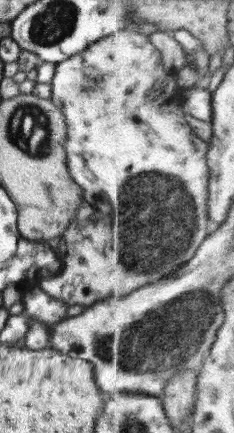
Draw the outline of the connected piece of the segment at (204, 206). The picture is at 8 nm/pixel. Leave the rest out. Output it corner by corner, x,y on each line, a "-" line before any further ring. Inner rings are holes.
133,23
133,28
128,27
125,29
125,32
122,34
110,34
107,37
101,38
99,41
87,46
83,51
78,52
78,54
73,54
70,58
63,60
62,62
57,63
54,66
54,72
51,77
51,81
49,81
50,86
50,98
48,99
60,112
63,114
63,120
65,122
65,126
67,126
65,137
65,142
63,148
65,148
65,156
67,156
67,174
73,180
73,183
77,184
81,190
83,190
83,196
81,197
81,204
77,207
77,211
75,211
75,217
69,221
67,227
61,236
58,237
59,245
57,250
55,250
55,256
57,256
57,260
61,262
61,268
57,273
53,273
51,275
47,275
43,278
39,279
38,286
40,287
45,294
48,294
50,297
54,297
55,300
59,300
59,302
63,302
65,305
79,304
79,306
91,306
94,302
109,298
109,297
124,297
125,294
131,294
133,290
137,290
137,288
141,288
145,285
150,285
152,282
157,282
165,278
166,276
171,275
177,268
183,266
185,263
188,263
193,257
195,257
195,253
198,252
199,247
203,244
203,241
206,240
208,236
210,236
213,225
210,220
210,163
207,162
207,151
209,151
210,143
204,142
201,138
198,138
195,135
195,132
191,130
191,126
185,122
185,118
183,118
183,110
177,106
177,102
175,102
175,98
178,98
177,95
177,80
171,76
169,78
169,72
165,70
165,66
162,60
161,51
159,51
150,40
149,36
143,36
141,32
139,32
137,26
-
113,238
119,238
119,246
121,246
121,238
123,238
123,252
119,250
119,252
113,252
113,250
107,250
107,246
111,248
113,246

